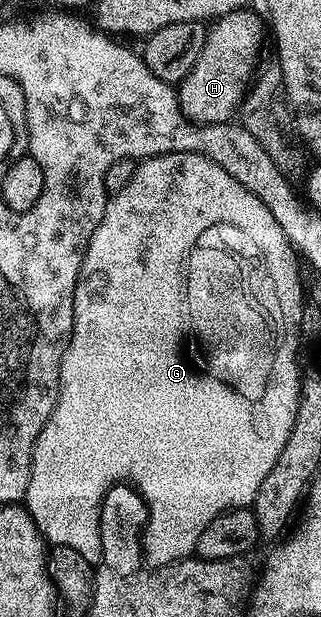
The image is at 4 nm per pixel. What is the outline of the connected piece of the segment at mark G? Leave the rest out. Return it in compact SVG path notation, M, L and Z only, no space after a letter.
M174 152L173 154L161 154L155 158L143 158L135 165L132 180L128 180L128 184L124 184L124 188L120 188L120 192L109 195L104 208L104 216L100 220L96 232L92 232L92 240L87 244L82 255L82 267L80 268L80 276L76 280L76 292L74 293L74 327L72 328L70 343L60 364L60 388L58 389L56 408L34 445L32 468L30 469L24 505L27 512L32 516L36 528L50 546L76 548L76 552L80 552L80 556L84 556L84 560L95 564L101 563L102 549L98 542L98 498L102 498L102 490L106 490L106 486L110 486L110 482L114 482L114 478L134 478L134 482L138 482L138 486L142 486L142 490L146 490L146 498L150 498L150 510L154 510L154 515L150 518L150 534L146 534L146 542L142 546L142 552L145 561L154 568L170 566L174 562L181 562L183 558L191 557L197 551L200 532L204 532L204 528L208 528L208 524L212 524L212 520L216 520L216 516L220 516L226 510L253 507L256 492L260 492L260 484L264 484L264 476L268 476L268 472L272 472L272 468L276 468L276 460L280 460L280 452L284 452L284 444L288 444L288 436L292 432L292 424L296 420L296 412L298 411L300 367L297 364L297 354L300 347L299 330L302 314L299 265L296 250L288 240L288 236L284 236L284 228L280 228L280 224L276 224L276 216L272 216L270 209L259 198L252 196L252 192L248 192L248 188L244 188L239 182L232 180L232 176L228 176L228 172L224 172L224 168L220 168L220 164L212 164L212 160L208 160L199 154Z

